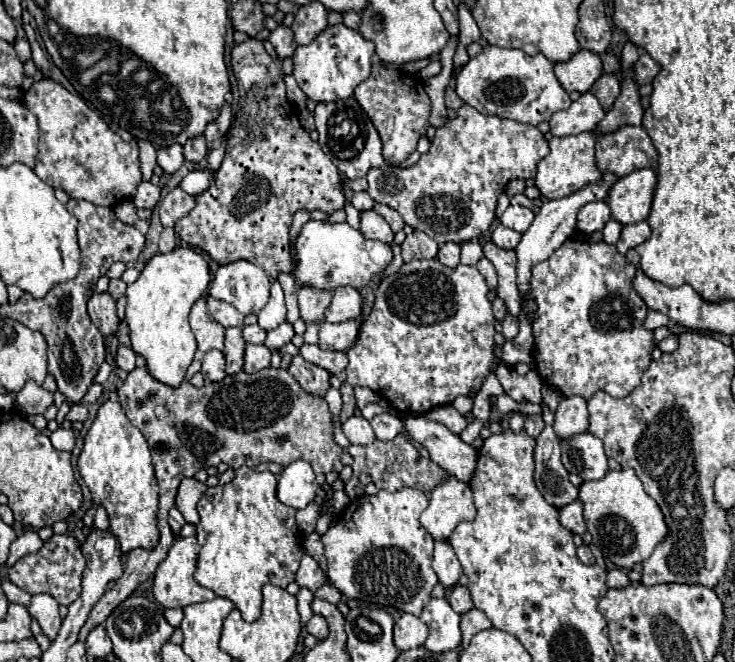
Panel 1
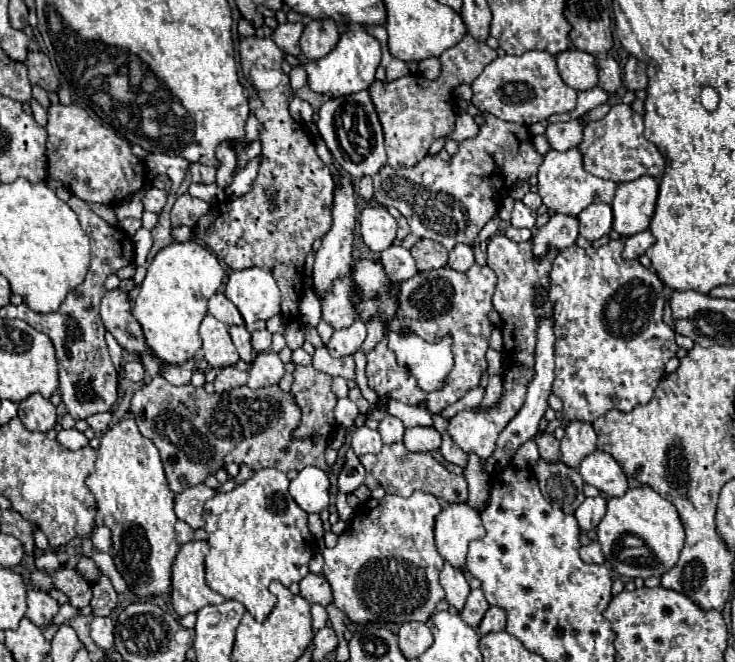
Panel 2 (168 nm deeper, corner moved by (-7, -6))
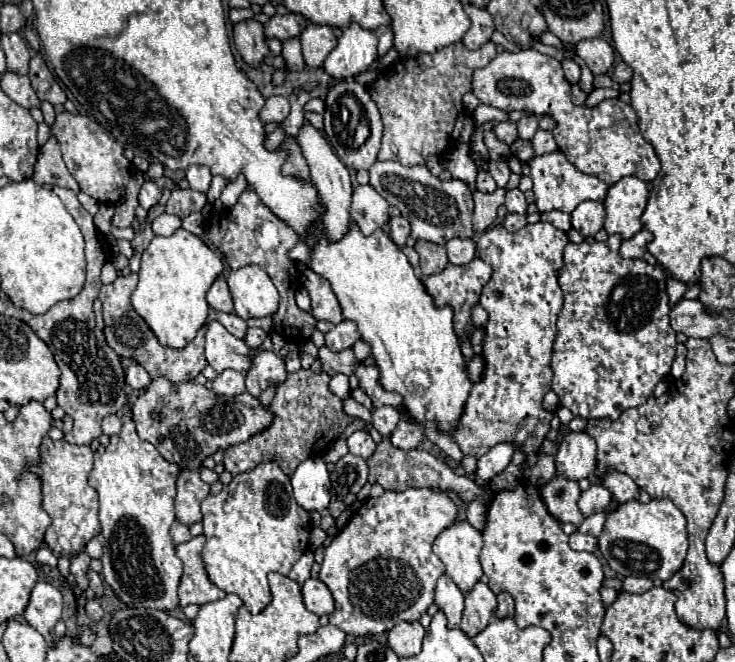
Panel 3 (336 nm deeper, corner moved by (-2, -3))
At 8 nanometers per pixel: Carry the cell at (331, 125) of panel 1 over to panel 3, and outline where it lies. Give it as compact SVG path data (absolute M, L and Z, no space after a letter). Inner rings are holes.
M355 80L337 82L325 96L325 136L341 158L341 162L351 170L369 170L377 160L377 152L381 148L381 116L371 100L367 88Z

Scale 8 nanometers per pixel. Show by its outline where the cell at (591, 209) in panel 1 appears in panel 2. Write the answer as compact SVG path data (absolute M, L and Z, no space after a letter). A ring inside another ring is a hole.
M594 203L578 215L580 235L588 241L596 241L612 231L612 209L606 203Z

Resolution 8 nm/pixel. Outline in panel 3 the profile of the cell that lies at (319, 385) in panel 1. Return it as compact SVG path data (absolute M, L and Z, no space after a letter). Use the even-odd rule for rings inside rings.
M303 368L293 374L287 374L287 380L277 386L277 394L269 406L275 414L273 424L251 440L227 448L223 462L225 470L237 476L241 472L253 470L261 462L273 460L287 476L291 476L303 460L325 454L325 450L335 442L335 438L351 424L351 418L343 412L341 398L337 398L329 390L329 380L331 378L325 372L313 372Z

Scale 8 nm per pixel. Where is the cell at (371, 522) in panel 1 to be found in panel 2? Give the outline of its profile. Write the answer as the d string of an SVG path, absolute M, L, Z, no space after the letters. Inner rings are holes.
M414 491L410 497L386 495L382 501L368 499L362 503L348 529L338 537L334 549L324 549L324 577L328 579L334 605L344 611L350 623L408 623L428 621L434 607L444 599L444 589L438 583L438 575L444 567L444 559L434 545L434 519L442 511L438 499L424 491Z

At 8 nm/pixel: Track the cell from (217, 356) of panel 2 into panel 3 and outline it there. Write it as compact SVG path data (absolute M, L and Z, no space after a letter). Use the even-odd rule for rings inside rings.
M209 320L205 332L205 358L207 362L217 370L223 372L227 368L247 372L251 366L251 360L247 358L249 346L231 336L217 320Z

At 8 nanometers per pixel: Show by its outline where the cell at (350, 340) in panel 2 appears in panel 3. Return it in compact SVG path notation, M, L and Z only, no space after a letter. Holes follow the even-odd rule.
M343 320L325 334L325 346L331 352L341 352L341 350L351 348L355 344L355 340L359 340L359 338L361 338L361 334L357 332L357 324L353 324L351 320Z

